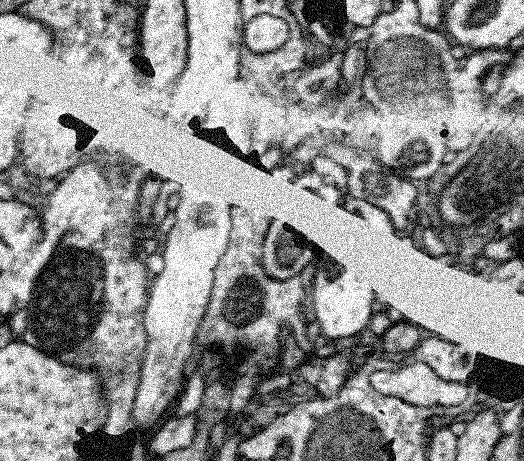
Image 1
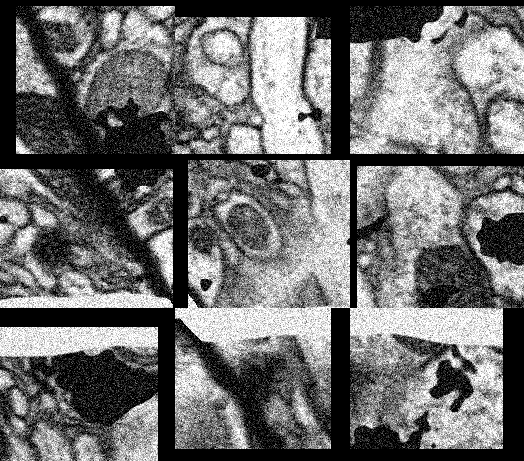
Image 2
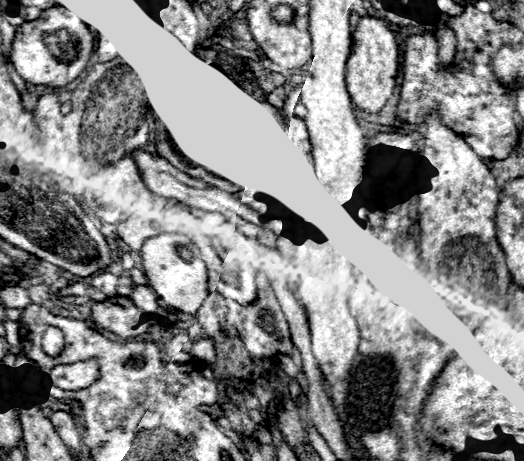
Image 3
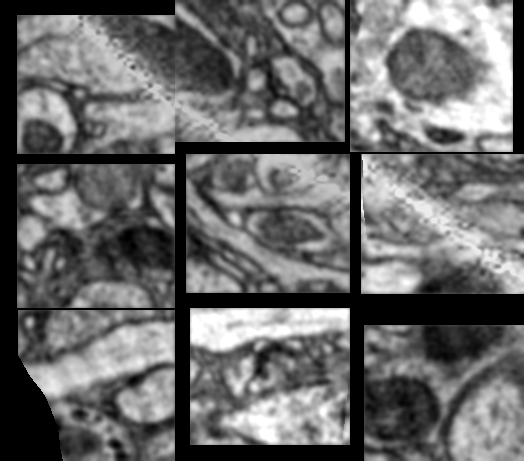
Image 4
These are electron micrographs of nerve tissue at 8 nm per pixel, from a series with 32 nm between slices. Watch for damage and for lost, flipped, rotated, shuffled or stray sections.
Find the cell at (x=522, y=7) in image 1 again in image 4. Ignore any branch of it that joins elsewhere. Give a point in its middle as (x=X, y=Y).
(x=42, y=131)

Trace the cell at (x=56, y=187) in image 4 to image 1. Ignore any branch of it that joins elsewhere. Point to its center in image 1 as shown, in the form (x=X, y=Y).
(x=431, y=3)

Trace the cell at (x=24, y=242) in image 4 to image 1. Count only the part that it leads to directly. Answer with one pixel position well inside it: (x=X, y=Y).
(x=361, y=5)

